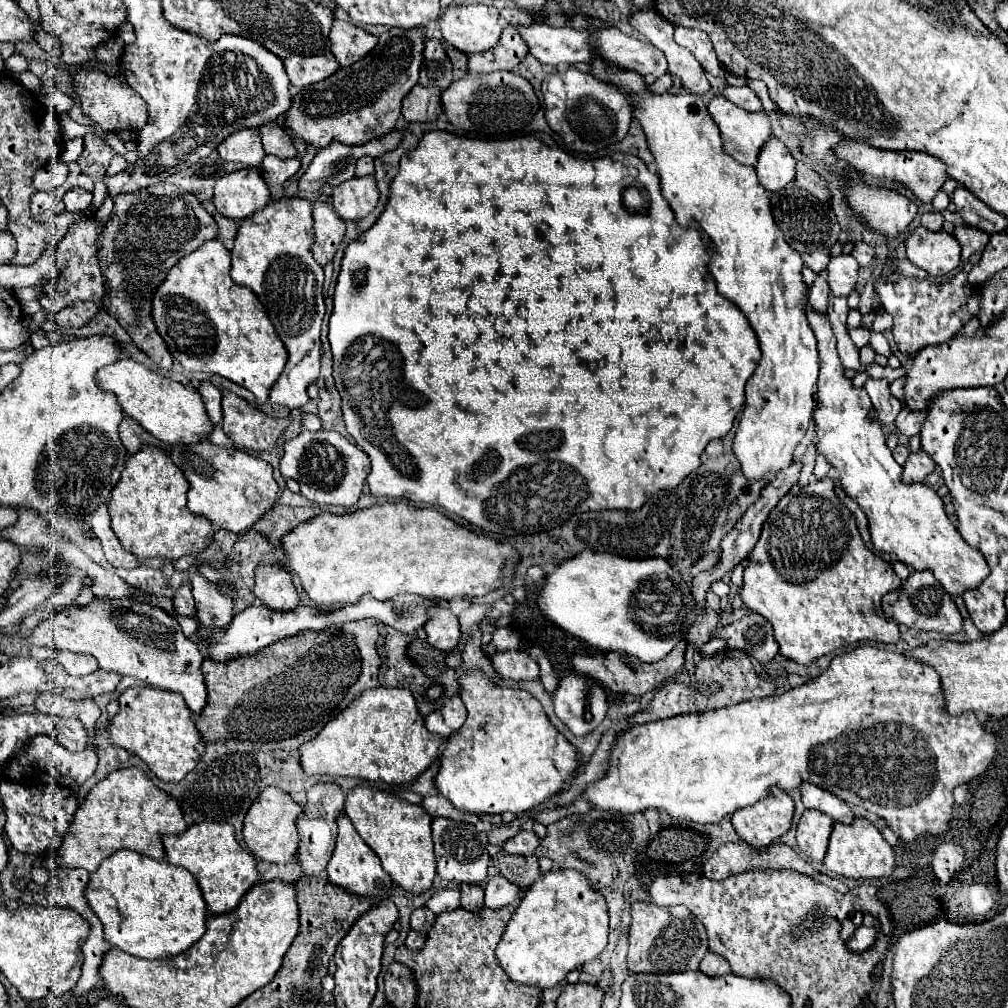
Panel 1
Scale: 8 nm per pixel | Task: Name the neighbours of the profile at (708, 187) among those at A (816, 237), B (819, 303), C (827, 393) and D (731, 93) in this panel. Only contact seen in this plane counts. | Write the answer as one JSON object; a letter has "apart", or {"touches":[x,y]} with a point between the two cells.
{"A":{"touches":[783,233]},"B":{"touches":[806,296]},"C":{"touches":[816,343]},"D":"apart"}

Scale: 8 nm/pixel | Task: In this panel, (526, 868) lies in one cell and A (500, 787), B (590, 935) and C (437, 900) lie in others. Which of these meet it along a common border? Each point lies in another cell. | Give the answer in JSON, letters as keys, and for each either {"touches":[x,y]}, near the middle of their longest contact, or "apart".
{"A":"apart","B":{"touches":[531,884]},"C":"apart"}

